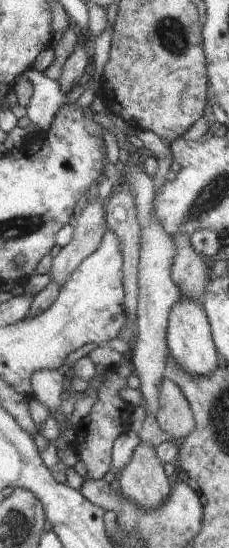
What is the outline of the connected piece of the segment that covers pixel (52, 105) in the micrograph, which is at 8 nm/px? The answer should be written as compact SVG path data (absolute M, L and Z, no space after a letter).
M33 67L28 68L24 77L33 83L34 93L27 109L27 116L36 131L34 137L44 135L53 124L56 112L70 101L70 95L63 92L56 80L48 78Z

